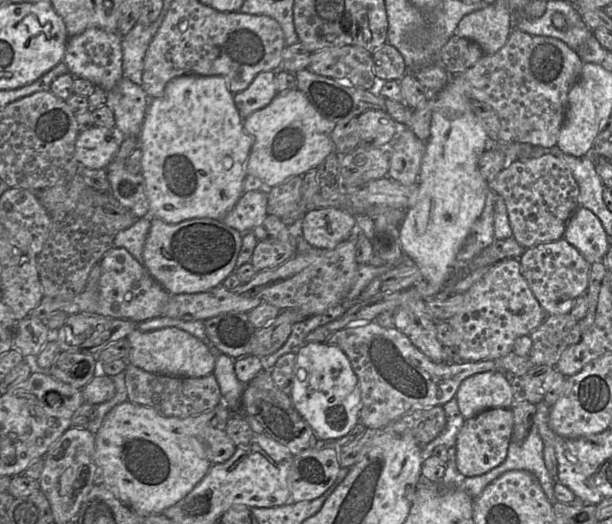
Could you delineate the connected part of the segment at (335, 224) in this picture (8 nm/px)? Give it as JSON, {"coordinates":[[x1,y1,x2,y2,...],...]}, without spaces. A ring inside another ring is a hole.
{"coordinates":[[336,207,308,210,301,219,302,237,313,247,333,249,356,231,355,215]]}

